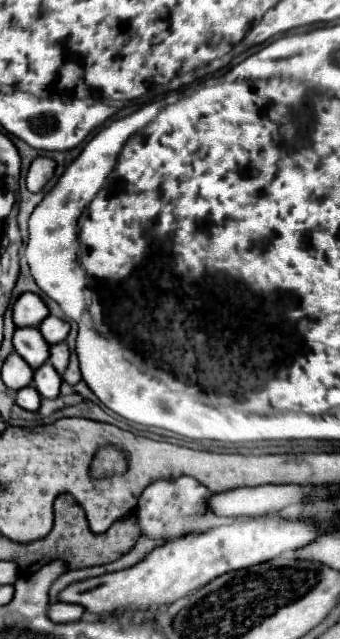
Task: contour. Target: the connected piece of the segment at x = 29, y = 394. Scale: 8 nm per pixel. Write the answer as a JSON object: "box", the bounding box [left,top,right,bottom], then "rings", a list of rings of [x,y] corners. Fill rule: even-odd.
{"box":[16,385,40,411],"rings":[[[28,385],[28,387],[18,391],[16,403],[26,411],[36,411],[40,407],[40,393],[32,385]]]}

